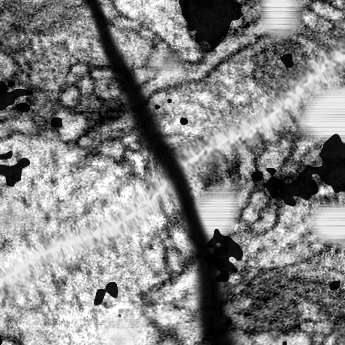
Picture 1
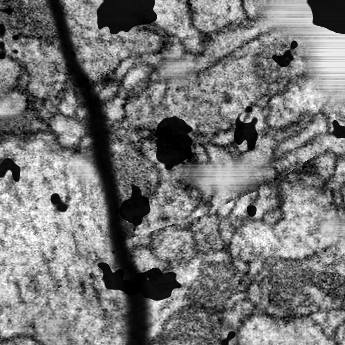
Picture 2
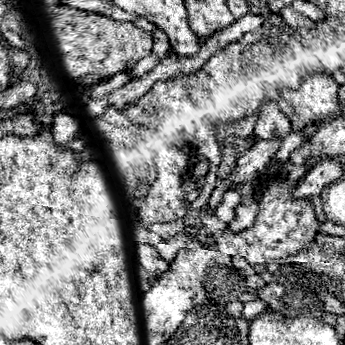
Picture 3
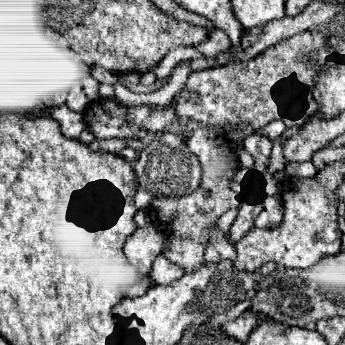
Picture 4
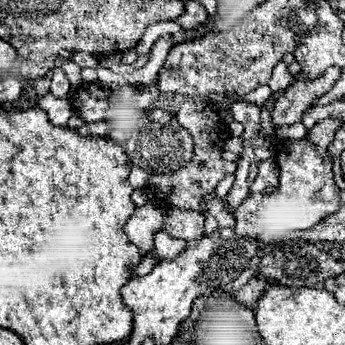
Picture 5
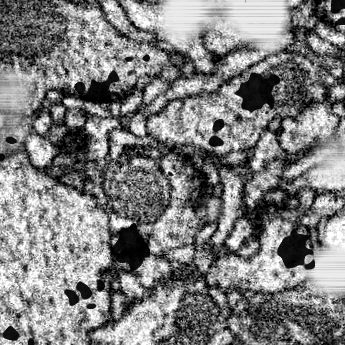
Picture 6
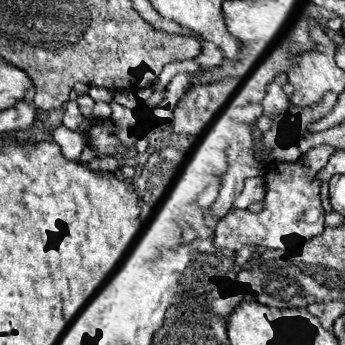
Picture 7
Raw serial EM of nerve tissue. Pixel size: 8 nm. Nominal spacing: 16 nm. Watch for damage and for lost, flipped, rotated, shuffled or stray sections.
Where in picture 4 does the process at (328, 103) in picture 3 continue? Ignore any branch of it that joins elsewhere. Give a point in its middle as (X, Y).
(339, 89)

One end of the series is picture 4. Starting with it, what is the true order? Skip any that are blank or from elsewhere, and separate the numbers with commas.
4, 5, 7, 2, 6, 1, 3

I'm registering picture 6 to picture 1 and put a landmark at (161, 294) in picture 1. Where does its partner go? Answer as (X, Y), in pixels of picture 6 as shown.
(105, 335)

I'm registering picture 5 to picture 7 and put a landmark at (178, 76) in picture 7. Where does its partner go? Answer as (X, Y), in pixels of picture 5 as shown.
(162, 37)

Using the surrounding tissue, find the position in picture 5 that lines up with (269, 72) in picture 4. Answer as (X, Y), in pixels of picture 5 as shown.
(249, 38)

